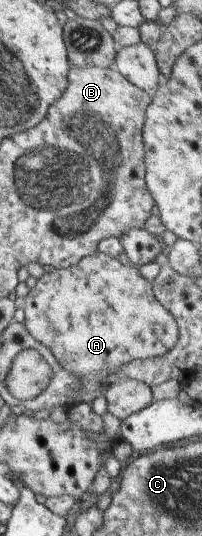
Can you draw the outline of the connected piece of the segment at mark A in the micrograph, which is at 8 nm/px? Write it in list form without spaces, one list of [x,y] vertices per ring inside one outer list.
[[[99,251],[82,257],[67,269],[52,270],[36,279],[35,285],[24,297],[22,307],[24,326],[33,339],[42,343],[54,355],[66,372],[80,379],[80,389],[73,391],[75,406],[80,402],[90,404],[105,388],[108,375],[131,360],[150,358],[167,353],[178,340],[178,325],[152,294],[152,285],[129,262],[122,266],[117,258]]]

